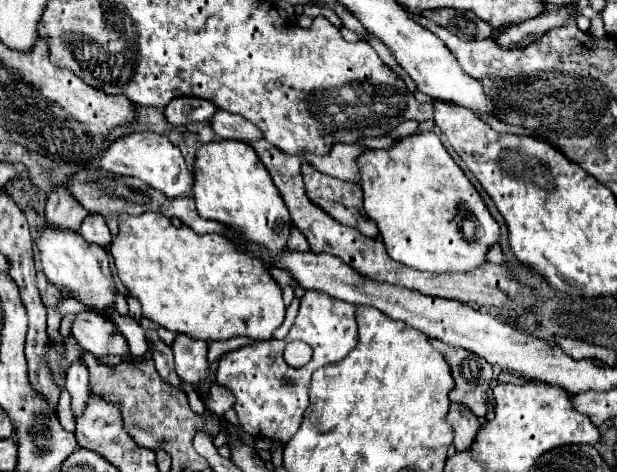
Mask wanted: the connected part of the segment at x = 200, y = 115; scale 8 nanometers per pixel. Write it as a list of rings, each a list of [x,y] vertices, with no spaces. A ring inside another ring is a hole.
[[[173,98],[165,108],[165,118],[171,124],[185,124],[185,122],[203,122],[211,118],[217,108],[209,100],[201,98]]]

